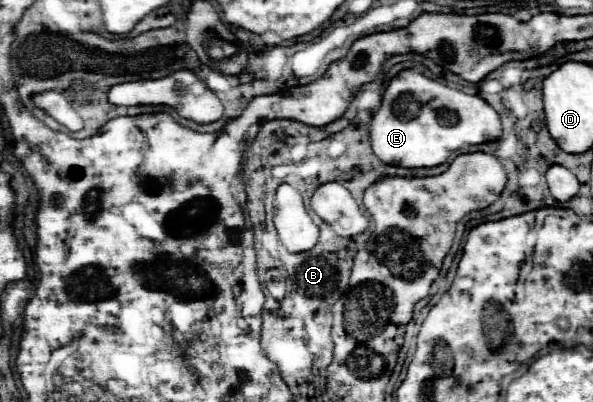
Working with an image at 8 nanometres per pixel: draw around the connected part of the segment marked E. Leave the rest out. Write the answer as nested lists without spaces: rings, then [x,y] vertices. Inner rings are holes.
[[[413,69],[391,79],[383,103],[371,121],[373,153],[387,165],[407,169],[437,167],[463,145],[479,145],[501,137],[501,119],[483,99],[433,81]]]

